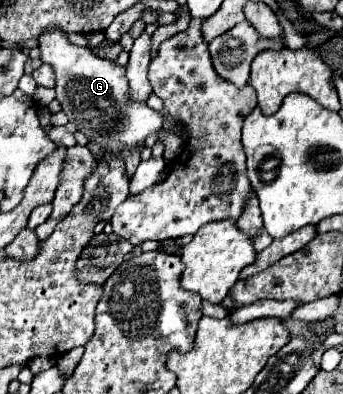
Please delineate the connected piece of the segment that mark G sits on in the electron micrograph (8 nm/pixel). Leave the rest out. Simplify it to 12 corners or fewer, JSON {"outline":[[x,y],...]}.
{"outline":[[51,28],[41,60],[57,100],[97,148],[141,162],[159,112],[129,100],[123,66]]}

